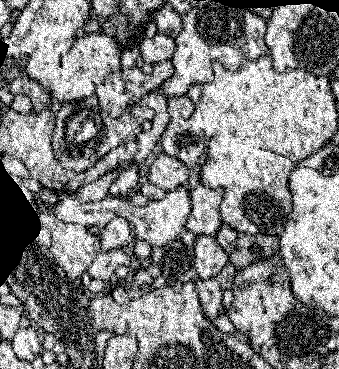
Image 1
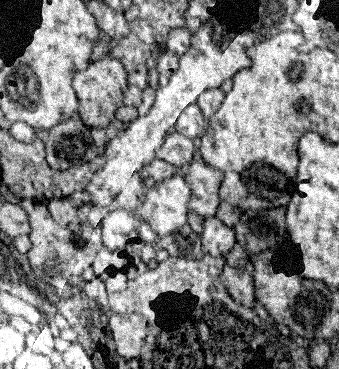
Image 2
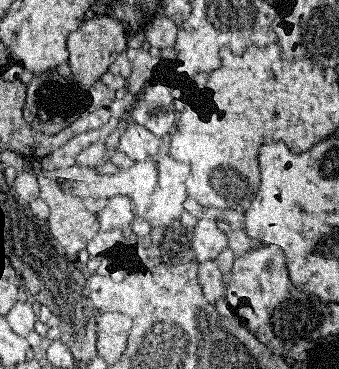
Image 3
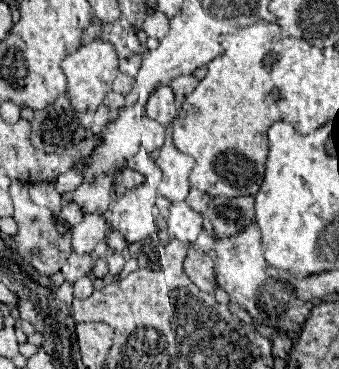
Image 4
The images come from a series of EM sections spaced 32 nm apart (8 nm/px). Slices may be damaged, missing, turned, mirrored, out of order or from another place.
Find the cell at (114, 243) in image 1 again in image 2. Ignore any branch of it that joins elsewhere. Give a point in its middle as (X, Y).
(115, 227)

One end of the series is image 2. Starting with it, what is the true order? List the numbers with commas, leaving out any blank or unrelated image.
2, 4, 3, 1

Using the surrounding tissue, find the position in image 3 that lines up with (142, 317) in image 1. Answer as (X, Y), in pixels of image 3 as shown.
(139, 295)

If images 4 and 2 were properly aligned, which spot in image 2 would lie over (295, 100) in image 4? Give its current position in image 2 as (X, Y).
(323, 109)

